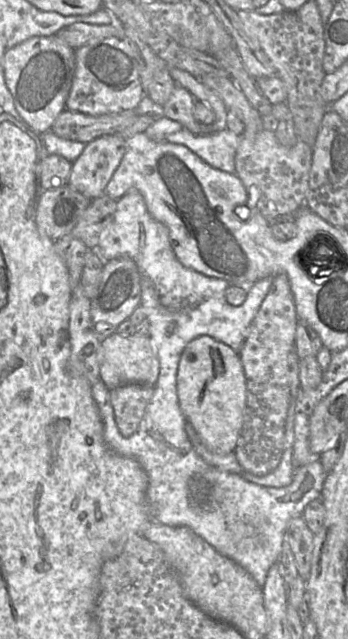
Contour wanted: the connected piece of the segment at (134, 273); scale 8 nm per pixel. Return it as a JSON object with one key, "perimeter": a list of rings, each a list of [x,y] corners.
{"perimeter":[[[118,257],[106,262],[97,293],[91,300],[92,329],[100,341],[113,335],[117,327],[126,321],[140,306],[140,274],[136,263],[129,257]]]}

